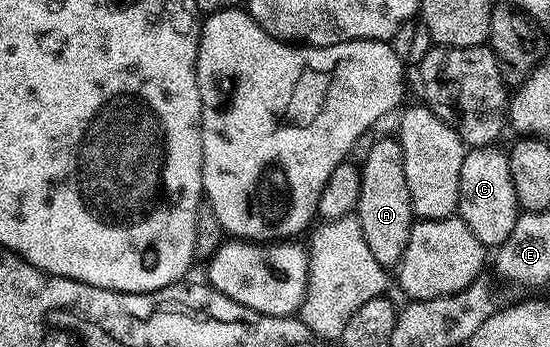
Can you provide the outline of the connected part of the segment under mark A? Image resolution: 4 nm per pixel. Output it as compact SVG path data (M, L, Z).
M396 137L381 138L365 154L365 163L360 163L361 187L355 216L363 228L363 240L367 240L367 248L371 248L371 256L379 260L386 268L396 267L403 256L403 248L407 248L407 240L411 236L411 228L415 215L411 208L411 192L407 188L407 172L403 172L403 148Z

